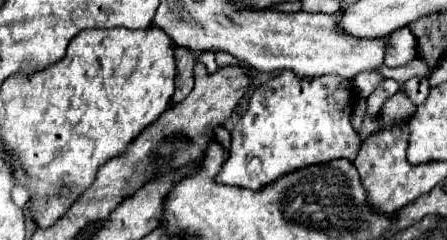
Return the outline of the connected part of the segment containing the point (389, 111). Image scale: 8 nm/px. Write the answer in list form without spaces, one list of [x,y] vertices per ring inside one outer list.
[[[399,90],[387,104],[381,108],[381,128],[391,128],[409,120],[415,114],[415,104],[407,98],[403,90]]]

